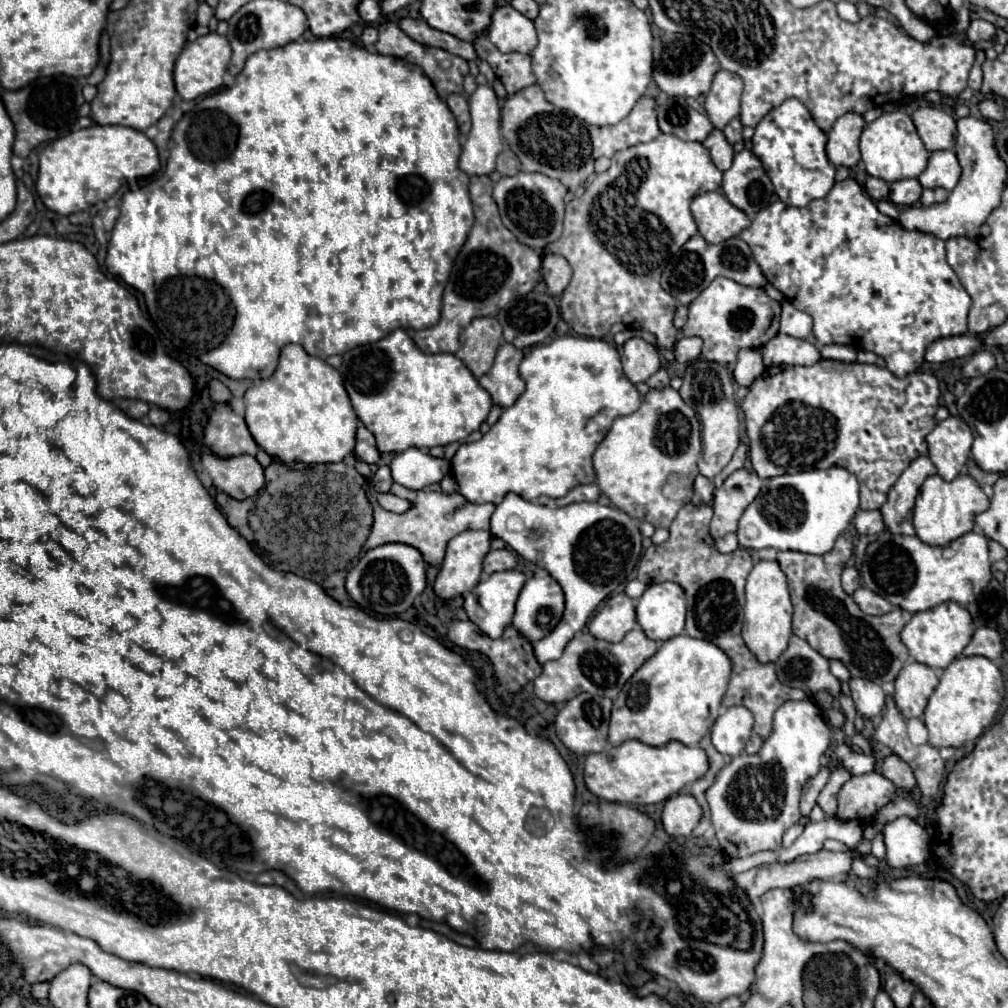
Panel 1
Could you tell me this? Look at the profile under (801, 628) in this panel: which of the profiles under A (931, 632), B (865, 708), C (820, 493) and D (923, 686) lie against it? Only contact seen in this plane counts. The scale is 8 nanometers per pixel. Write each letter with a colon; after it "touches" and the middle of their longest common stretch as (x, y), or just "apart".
A: touches (903, 641)
B: touches (868, 680)
C: touches (812, 553)
D: touches (900, 669)

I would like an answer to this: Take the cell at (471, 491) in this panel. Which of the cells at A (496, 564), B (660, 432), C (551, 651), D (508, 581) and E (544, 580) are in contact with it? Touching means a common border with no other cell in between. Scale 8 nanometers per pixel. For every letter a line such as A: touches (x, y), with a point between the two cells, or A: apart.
A: apart
B: touches (605, 436)
C: touches (517, 495)
D: apart
E: apart

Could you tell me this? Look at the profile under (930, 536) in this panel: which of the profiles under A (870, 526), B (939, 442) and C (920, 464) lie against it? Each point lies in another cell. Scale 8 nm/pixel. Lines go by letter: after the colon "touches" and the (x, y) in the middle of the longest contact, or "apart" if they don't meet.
A: apart
B: touches (946, 479)
C: touches (914, 501)

